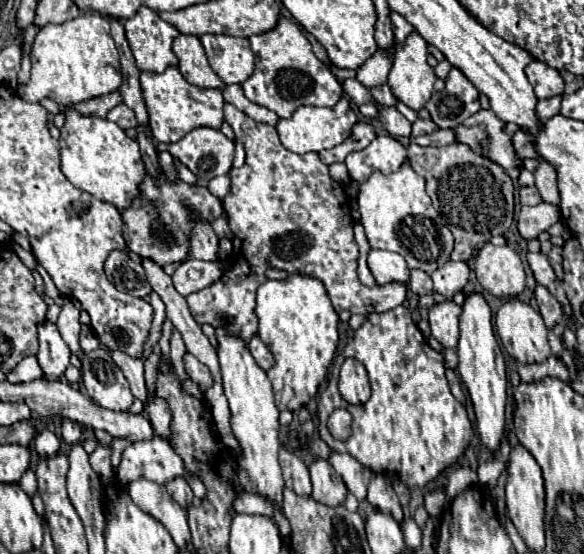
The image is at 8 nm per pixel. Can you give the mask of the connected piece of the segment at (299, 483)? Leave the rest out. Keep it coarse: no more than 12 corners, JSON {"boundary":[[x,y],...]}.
{"boundary":[[280,449],[284,483],[296,495],[312,493],[308,467]]}

